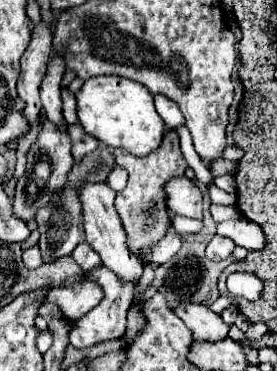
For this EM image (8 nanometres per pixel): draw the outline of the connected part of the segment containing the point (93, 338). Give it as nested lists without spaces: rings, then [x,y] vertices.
[[[100,266],[96,270],[92,270],[88,276],[92,280],[96,280],[104,288],[106,296],[104,296],[104,300],[94,310],[90,310],[86,316],[82,316],[80,320],[76,320],[76,326],[70,332],[70,344],[74,348],[78,348],[78,350],[90,348],[90,346],[106,342],[106,340],[118,340],[118,338],[122,338],[124,332],[126,332],[126,314],[128,314],[128,308],[132,306],[132,298],[134,298],[132,296],[134,288],[128,286],[128,284],[124,284],[124,282],[120,282],[116,278],[116,274],[112,274],[106,266]]]

